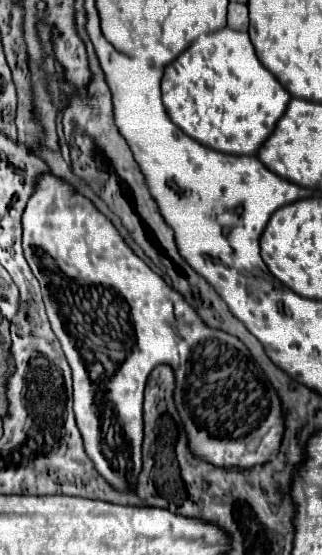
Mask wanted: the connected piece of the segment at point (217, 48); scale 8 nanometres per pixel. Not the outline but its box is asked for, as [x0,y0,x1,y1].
[161,27,291,155]

